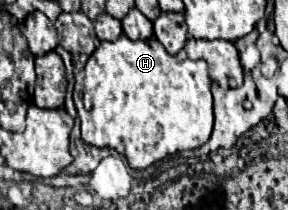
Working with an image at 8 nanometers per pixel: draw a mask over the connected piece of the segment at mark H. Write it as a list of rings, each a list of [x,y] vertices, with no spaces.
[[[120,36],[114,42],[102,42],[75,76],[73,100],[82,120],[82,140],[96,148],[114,148],[128,158],[132,168],[148,168],[168,154],[192,150],[208,142],[212,134],[212,80],[204,60],[190,60],[184,54],[168,54],[156,38],[130,40]]]

